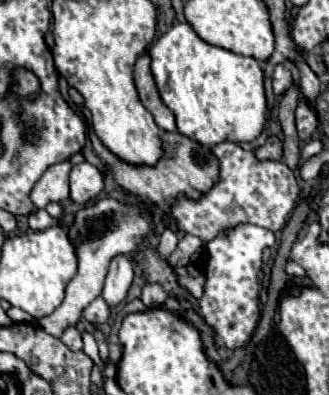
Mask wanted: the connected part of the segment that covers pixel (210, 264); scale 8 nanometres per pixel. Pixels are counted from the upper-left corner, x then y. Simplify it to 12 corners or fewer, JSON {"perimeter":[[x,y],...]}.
{"perimeter":[[240,225],[206,243],[198,313],[218,347],[254,333],[272,231]]}

